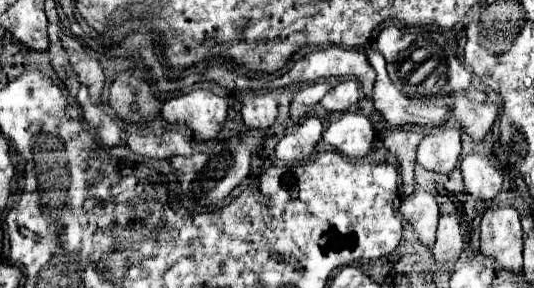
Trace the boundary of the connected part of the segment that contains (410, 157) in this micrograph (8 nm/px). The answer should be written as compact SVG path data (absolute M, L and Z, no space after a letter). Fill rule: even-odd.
M395 128L395 130L385 130L383 134L383 144L385 148L397 158L399 162L399 174L403 182L403 192L411 194L415 190L415 180L413 180L413 168L415 168L415 152L417 144L421 142L423 132L417 128Z

